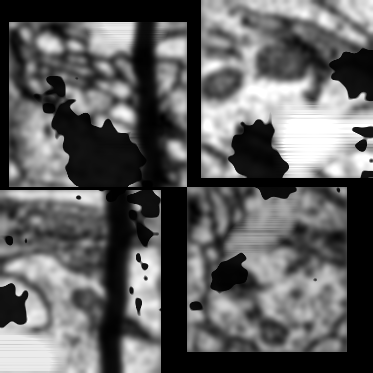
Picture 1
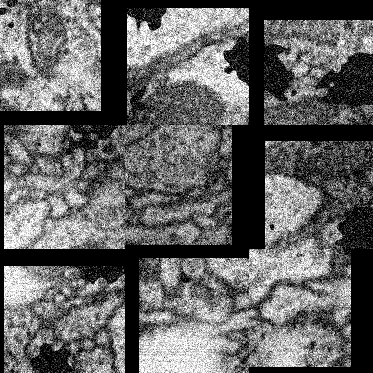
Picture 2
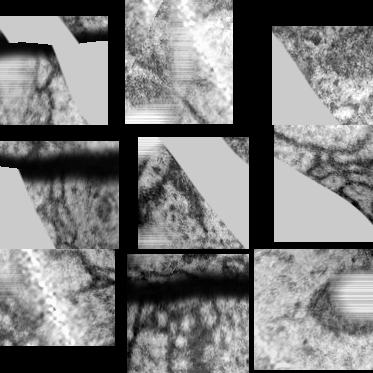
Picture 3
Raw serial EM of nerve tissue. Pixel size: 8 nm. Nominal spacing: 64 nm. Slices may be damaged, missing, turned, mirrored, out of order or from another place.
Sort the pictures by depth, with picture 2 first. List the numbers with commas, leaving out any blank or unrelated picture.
2, 3, 1

